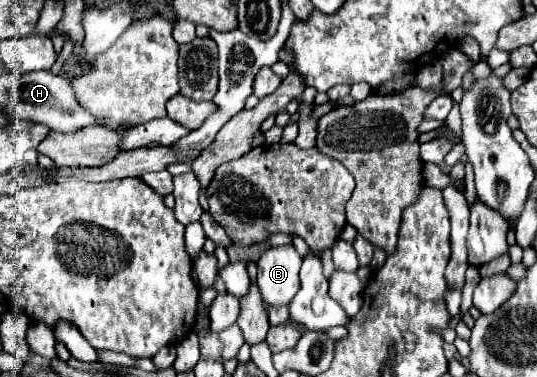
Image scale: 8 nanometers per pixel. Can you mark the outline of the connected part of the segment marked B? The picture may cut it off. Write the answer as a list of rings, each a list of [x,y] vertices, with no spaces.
[[[293,245],[269,247],[257,261],[257,285],[267,305],[287,305],[299,291],[301,255]]]

